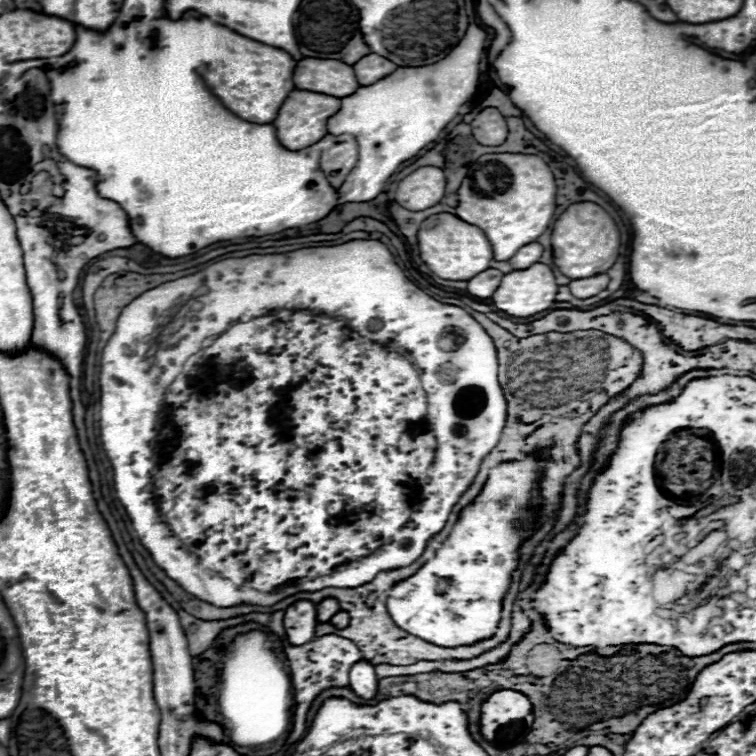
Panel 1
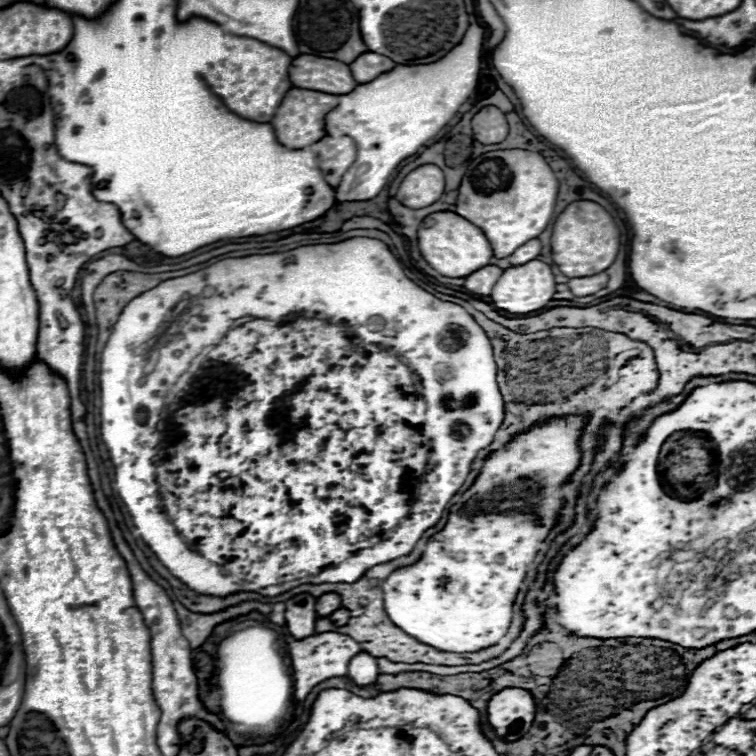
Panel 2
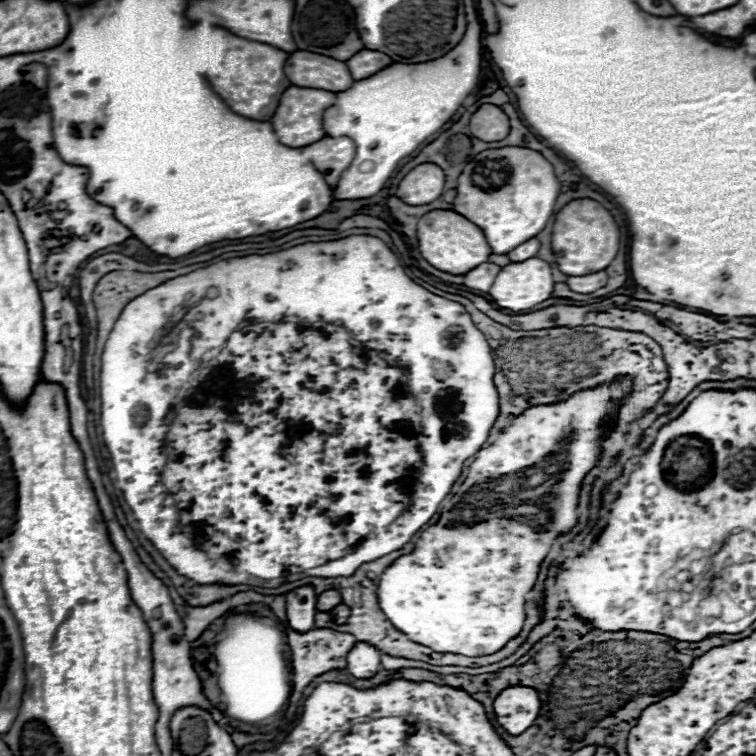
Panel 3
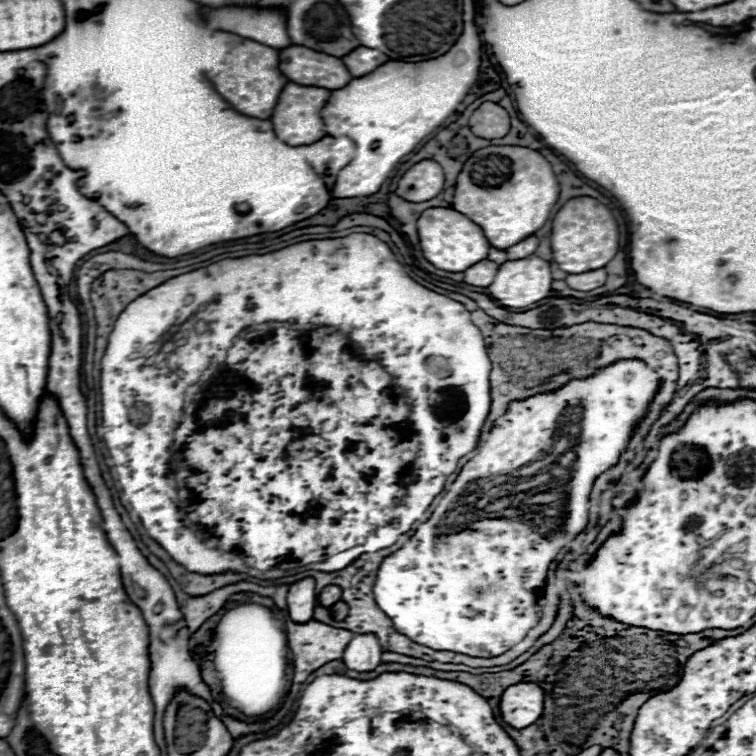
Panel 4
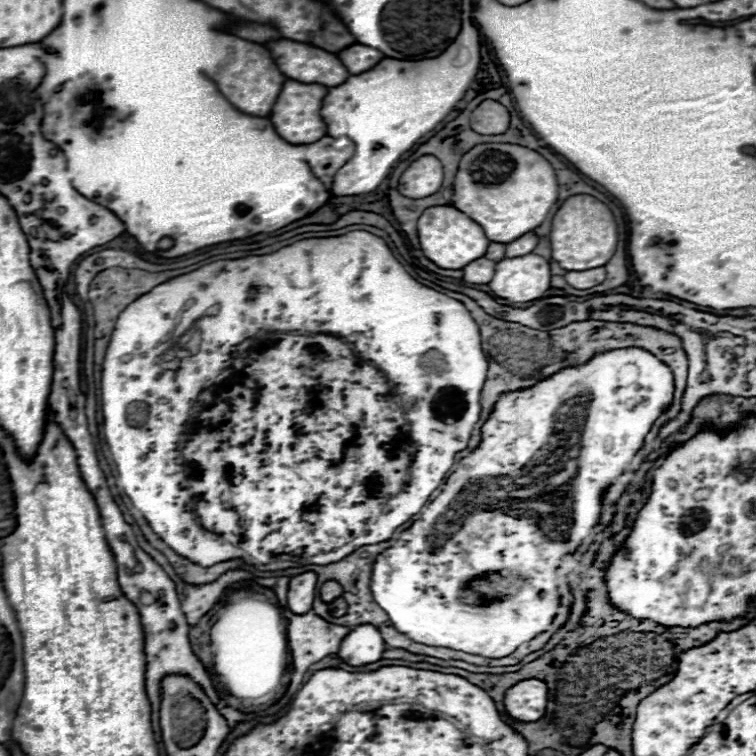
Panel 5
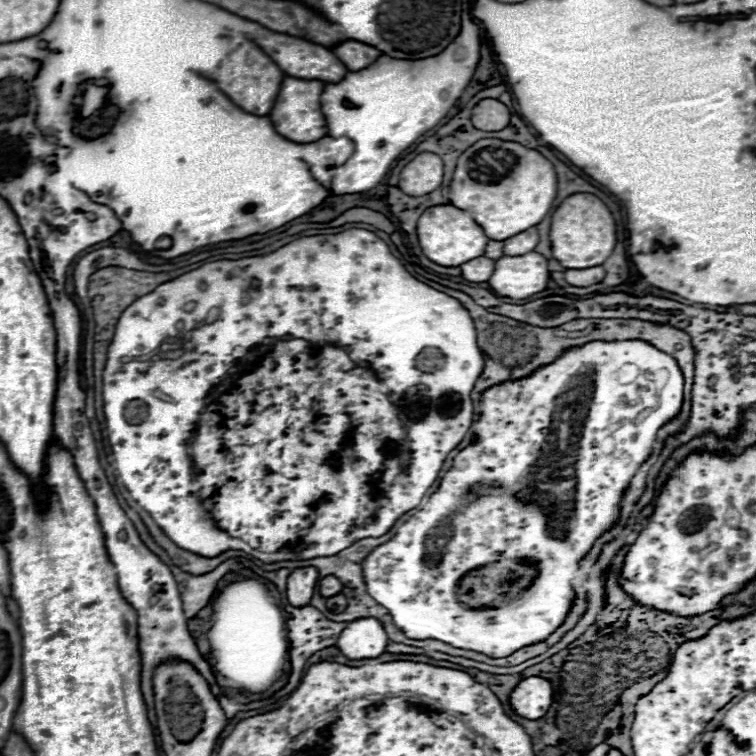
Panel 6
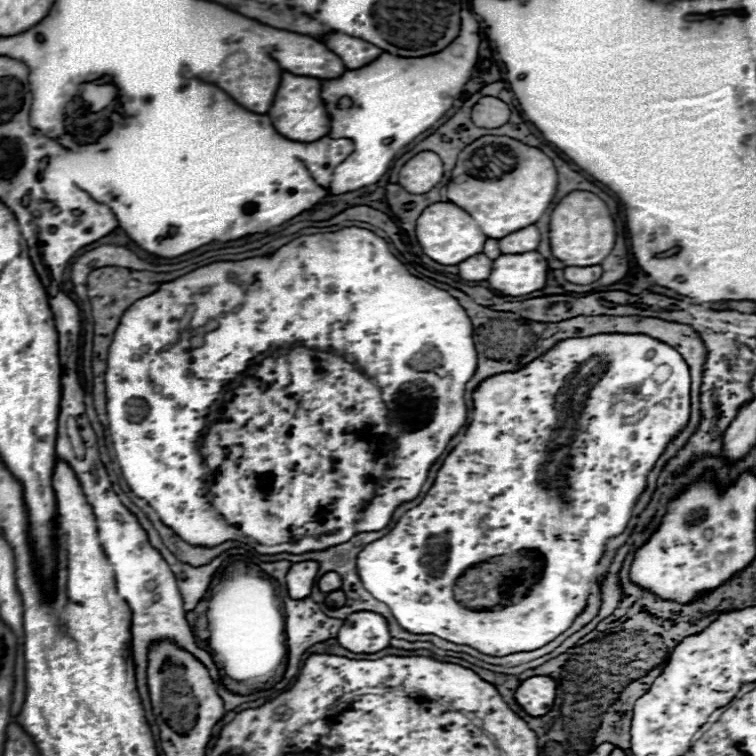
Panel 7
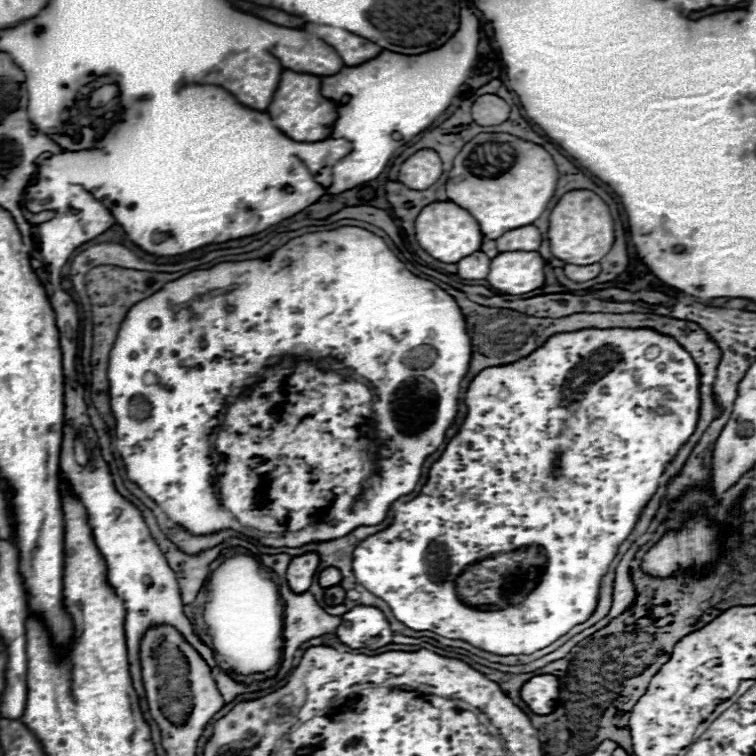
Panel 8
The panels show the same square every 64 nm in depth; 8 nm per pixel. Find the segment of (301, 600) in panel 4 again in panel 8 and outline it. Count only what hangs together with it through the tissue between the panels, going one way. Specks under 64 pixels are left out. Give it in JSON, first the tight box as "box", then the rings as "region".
{"box":[286,552,320,594],"region":[[[306,552],[302,556],[292,558],[288,564],[288,572],[286,572],[288,586],[298,594],[306,592],[318,570],[318,562],[320,562],[320,556],[316,552]]]}

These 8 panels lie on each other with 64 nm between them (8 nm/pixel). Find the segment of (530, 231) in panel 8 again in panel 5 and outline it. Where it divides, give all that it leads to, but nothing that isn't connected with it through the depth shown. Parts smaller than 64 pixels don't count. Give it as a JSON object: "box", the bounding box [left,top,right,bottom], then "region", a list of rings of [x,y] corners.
{"box":[506,232,538,258],"region":[[[526,232],[520,236],[520,240],[512,240],[512,244],[506,246],[506,256],[516,258],[516,256],[526,256],[530,254],[538,244],[538,236],[534,232]]]}

